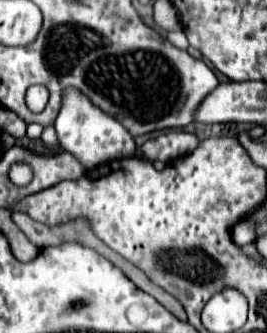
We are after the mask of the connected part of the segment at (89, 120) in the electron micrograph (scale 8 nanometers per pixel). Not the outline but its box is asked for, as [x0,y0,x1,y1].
[55,90,135,168]

